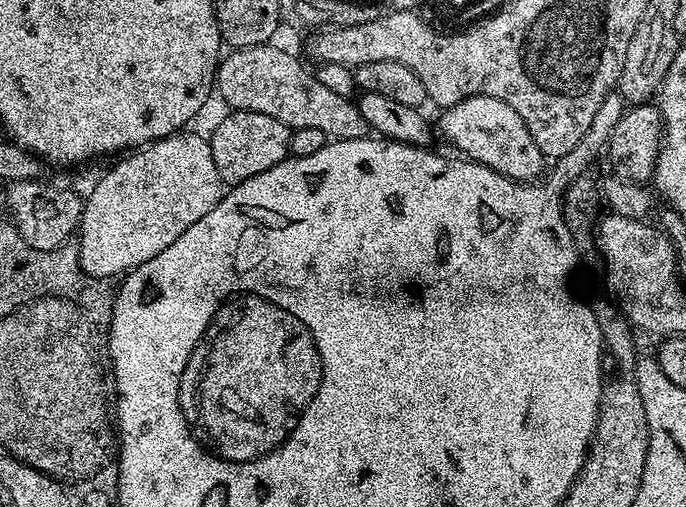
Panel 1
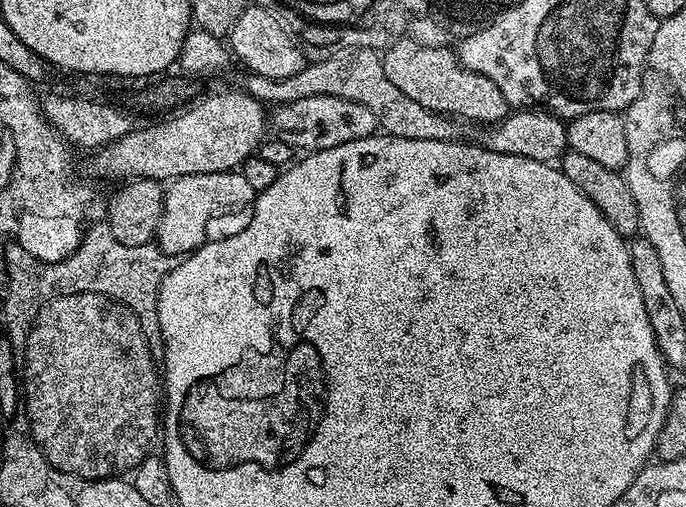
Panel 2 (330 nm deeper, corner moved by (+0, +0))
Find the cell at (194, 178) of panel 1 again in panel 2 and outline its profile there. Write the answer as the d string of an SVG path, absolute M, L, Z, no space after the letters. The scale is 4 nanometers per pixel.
M243 171L179 176L164 189L164 209L158 229L158 247L167 256L183 257L209 239L208 223L227 208L244 208L255 201L257 192L246 182Z

